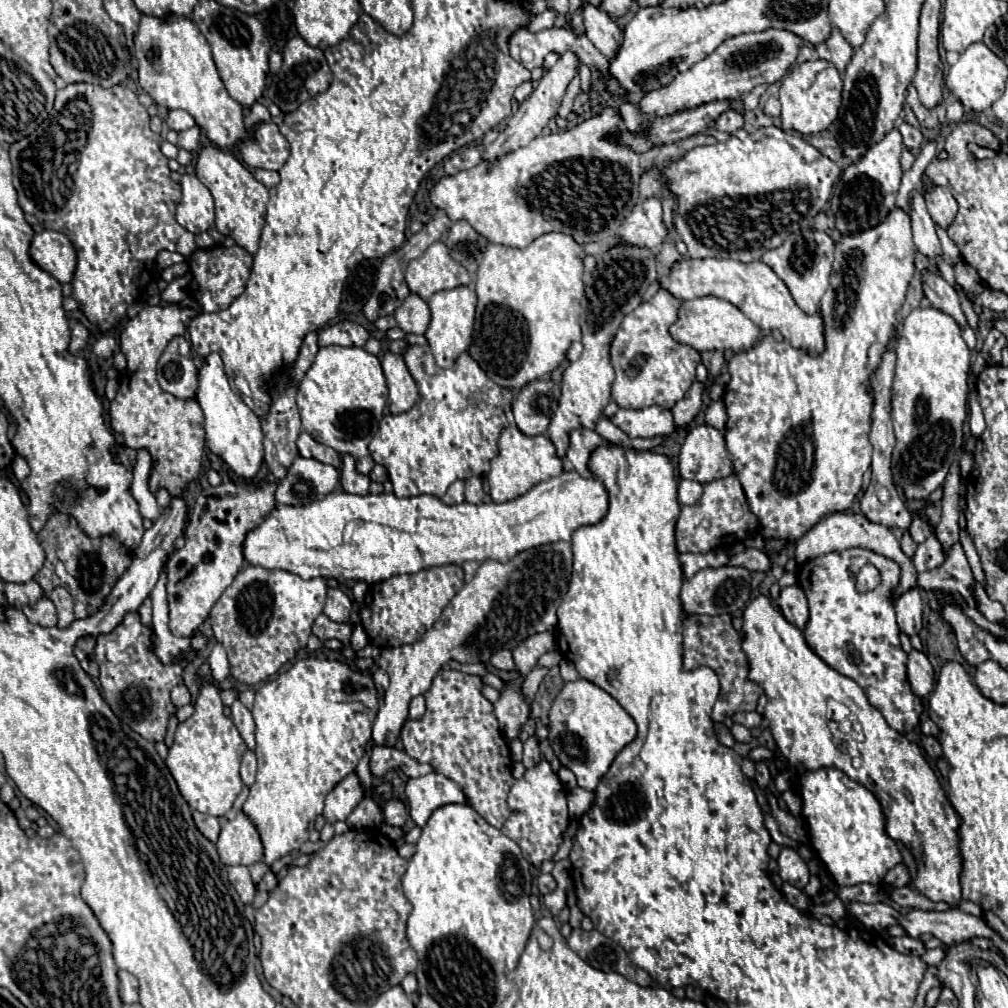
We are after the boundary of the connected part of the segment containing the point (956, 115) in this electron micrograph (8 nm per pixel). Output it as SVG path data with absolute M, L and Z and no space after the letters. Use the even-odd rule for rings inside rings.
M953 100L949 106L947 106L947 120L951 122L961 122L963 118L963 104L959 100Z

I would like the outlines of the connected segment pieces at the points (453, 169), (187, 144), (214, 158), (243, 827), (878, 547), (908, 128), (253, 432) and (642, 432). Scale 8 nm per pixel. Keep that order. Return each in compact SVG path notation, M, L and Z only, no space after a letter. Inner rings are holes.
M465 146L465 148L461 148L455 154L451 154L445 160L445 172L447 174L457 174L461 170L469 170L469 168L477 166L481 160L483 160L481 152L475 146Z
M193 126L191 130L185 130L185 132L179 132L179 148L185 148L185 150L197 150L199 148L199 134L201 134L201 128L199 126Z
M215 146L203 148L199 152L195 172L215 198L215 228L225 236L231 236L235 244L243 246L249 254L255 254L255 250L259 248L261 228L265 224L265 206L269 200L269 190L261 182L257 182L253 174L231 152L223 152Z
M239 812L235 820L225 822L217 840L217 852L223 864L251 866L263 858L263 842L251 818Z
M835 512L835 514L829 514L825 516L821 522L817 522L803 538L799 538L795 542L795 560L797 564L805 564L807 560L811 558L817 558L817 556L823 556L827 552L833 552L833 550L845 550L845 548L851 548L851 546L861 546L861 548L867 548L867 550L873 550L877 554L883 554L887 558L893 558L895 562L901 564L901 582L895 587L893 594L893 603L898 600L900 595L905 594L907 590L911 590L915 586L915 578L917 578L917 572L913 565L912 559L903 554L903 550L899 548L899 540L893 536L893 532L887 526L881 526L881 524L875 524L871 520L867 520L863 514L847 514L847 512Z
M905 122L905 124L899 126L899 132L901 132L901 136L903 136L903 144L905 144L909 150L917 150L917 148L921 146L923 134L921 134L919 128L915 128L915 126L911 126L911 124Z
M211 352L203 358L203 366L199 370L199 390L195 398L205 414L205 442L207 448L217 454L223 462L231 466L231 470L241 478L253 478L263 462L263 432L259 416L235 394L229 386L229 380L223 370L223 362L219 352Z
M649 406L643 410L617 410L609 418L615 426L619 426L629 438L653 438L653 436L669 436L675 432L675 420L671 410L661 406Z

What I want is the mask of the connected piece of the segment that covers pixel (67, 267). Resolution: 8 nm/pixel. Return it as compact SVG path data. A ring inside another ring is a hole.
M43 230L35 234L29 252L33 262L53 274L61 284L71 282L75 274L75 248L63 232Z

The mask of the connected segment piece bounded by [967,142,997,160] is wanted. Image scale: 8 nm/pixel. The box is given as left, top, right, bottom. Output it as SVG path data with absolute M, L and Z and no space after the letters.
M971 142L971 144L967 144L967 146L969 146L969 150L971 150L973 158L977 158L977 160L993 158L993 156L997 154L993 148L989 148L989 146L979 146L979 144L975 144L975 142Z

